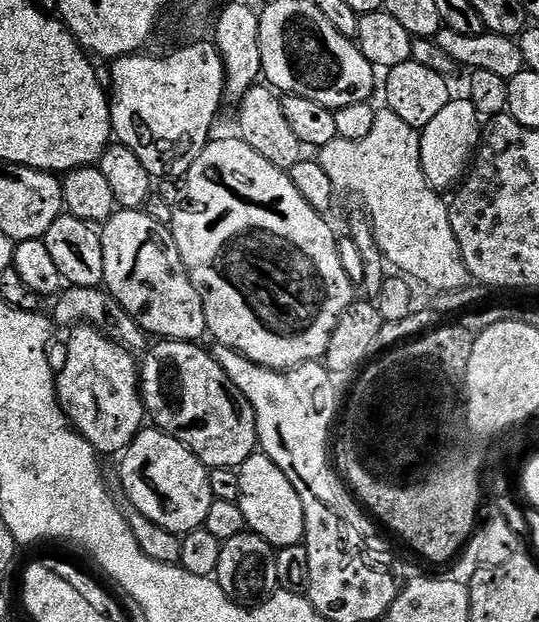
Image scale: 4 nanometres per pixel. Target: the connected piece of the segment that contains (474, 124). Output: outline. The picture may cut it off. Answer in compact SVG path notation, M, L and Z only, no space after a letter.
M452 98L451 103L437 113L437 117L426 120L421 127L419 144L427 184L440 193L446 192L446 187L454 188L466 176L480 138L481 116L470 98Z

